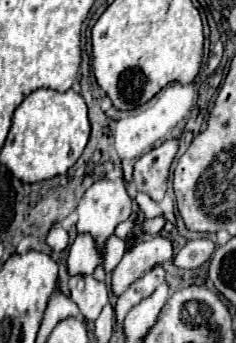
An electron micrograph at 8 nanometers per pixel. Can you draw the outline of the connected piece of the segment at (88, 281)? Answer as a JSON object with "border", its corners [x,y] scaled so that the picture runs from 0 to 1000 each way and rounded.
{"border":[[[297,805],[288,840],[297,869],[331,886],[364,933],[407,933],[424,904],[458,886],[458,851],[441,822],[415,822],[390,805]]]}

